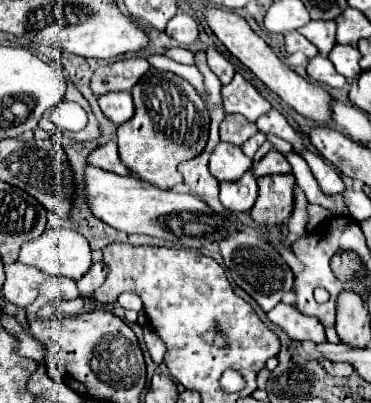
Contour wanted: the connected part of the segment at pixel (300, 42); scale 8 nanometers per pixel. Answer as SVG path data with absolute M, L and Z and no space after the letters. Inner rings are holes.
M289 32L289 34L285 34L285 50L287 50L289 54L303 52L307 58L313 58L313 56L319 54L317 48L315 48L305 36L301 36L299 32Z

